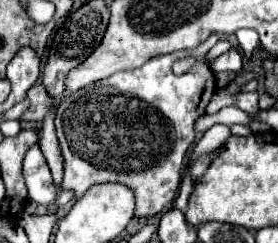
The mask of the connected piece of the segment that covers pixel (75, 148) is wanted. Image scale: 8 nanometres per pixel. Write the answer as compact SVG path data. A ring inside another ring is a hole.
M211 35L205 43L201 43L199 47L195 49L187 49L187 51L177 51L177 53L171 53L171 55L159 55L151 61L147 61L143 67L139 69L131 69L131 71L121 71L121 73L115 73L107 79L101 79L99 83L93 83L93 85L87 85L85 89L79 89L71 95L65 97L65 101L61 101L61 105L57 107L57 113L55 113L55 133L57 133L57 139L59 139L59 147L61 147L61 155L63 155L63 181L61 181L61 189L67 189L67 191L73 191L73 199L77 201L85 189L89 189L91 185L97 185L97 183L121 183L125 187L129 187L133 193L135 193L135 215L133 219L139 219L139 217L153 217L157 213L161 213L167 205L173 203L175 195L177 195L177 189L179 189L179 183L181 183L181 167L183 167L183 159L187 155L187 149L189 145L195 141L197 133L195 133L195 121L199 117L205 115L205 109L217 89L217 83L215 83L215 73L211 71L209 63L207 63L207 51L219 41L217 35ZM183 57L193 57L195 63L192 69L183 75L175 75L173 73L173 63L183 59Z

